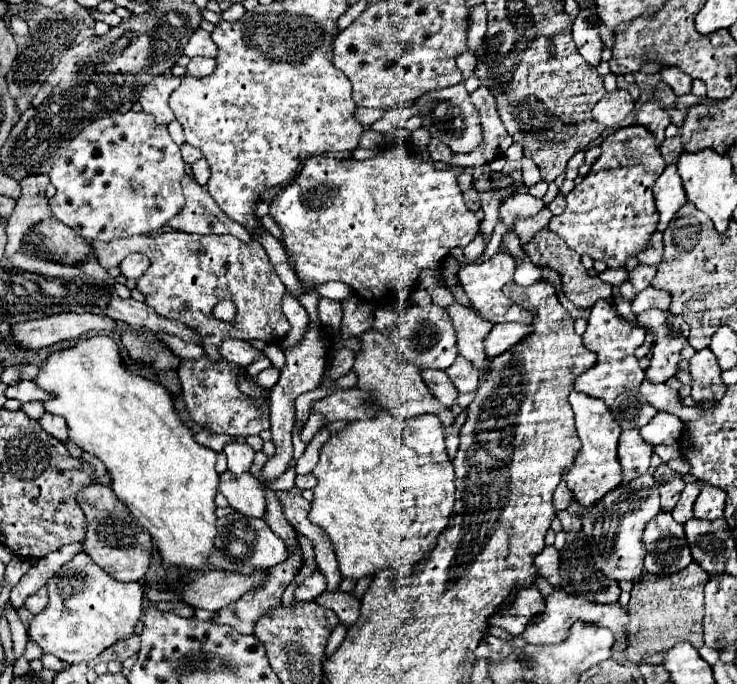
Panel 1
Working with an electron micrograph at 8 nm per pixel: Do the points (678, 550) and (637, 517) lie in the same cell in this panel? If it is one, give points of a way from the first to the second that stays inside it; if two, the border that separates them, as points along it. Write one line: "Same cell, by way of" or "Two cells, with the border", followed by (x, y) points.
Two cells, with the border (644, 571), (644, 559), (647, 555), (647, 549), (643, 538), (644, 531), (647, 527), (647, 524), (651, 521), (651, 518), (654, 518), (660, 511)

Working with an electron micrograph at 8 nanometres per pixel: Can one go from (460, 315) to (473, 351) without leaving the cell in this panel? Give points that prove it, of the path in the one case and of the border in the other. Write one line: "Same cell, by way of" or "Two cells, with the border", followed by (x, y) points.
Same cell, by way of (467, 334)

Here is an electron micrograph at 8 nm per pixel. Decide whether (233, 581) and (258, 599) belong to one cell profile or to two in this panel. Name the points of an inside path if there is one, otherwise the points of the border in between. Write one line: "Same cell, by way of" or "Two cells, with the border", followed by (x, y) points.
Two cells, with the border (216, 613), (219, 613), (229, 604), (234, 604), (245, 594), (259, 589), (259, 586), (262, 586), (267, 581), (267, 578), (270, 577), (270, 569)

